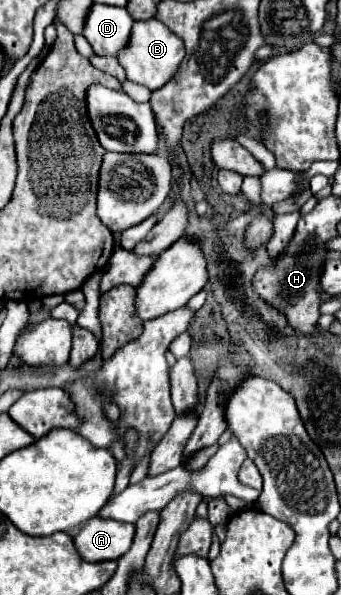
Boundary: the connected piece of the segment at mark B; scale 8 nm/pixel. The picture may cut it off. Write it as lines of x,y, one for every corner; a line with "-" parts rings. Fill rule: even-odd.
147,19
147,21
133,23
131,37
129,37
125,49
121,49
117,53
117,59
119,59
121,67
125,69
129,81
135,81
135,83
145,85
147,89
155,91
155,89
163,87
175,75
183,55
185,55
183,41
169,27
165,27
161,21

